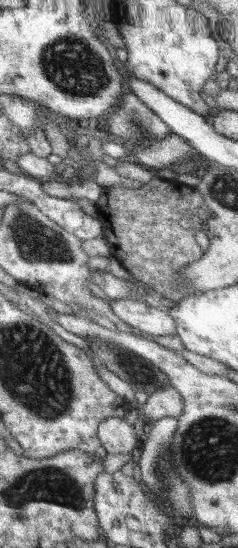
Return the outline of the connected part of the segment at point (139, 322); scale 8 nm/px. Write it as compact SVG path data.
M137 299L111 300L109 305L119 319L146 336L175 335L175 319L160 305Z

